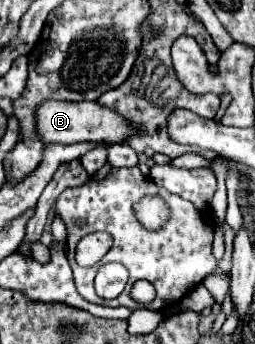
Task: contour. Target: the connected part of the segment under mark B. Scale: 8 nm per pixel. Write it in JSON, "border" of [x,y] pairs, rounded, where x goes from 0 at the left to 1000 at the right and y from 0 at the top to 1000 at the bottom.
{"border":[[[165,294],[141,323],[141,387],[165,416],[314,416],[314,410],[416,410],[416,416],[486,416],[525,375],[439,317],[392,311],[376,294]]]}

